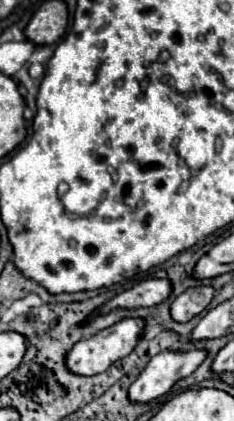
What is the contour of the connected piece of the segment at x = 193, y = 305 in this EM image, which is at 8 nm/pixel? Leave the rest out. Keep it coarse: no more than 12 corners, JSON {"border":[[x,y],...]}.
{"border":[[191,287],[171,303],[171,317],[187,323],[207,309],[211,287]]}

